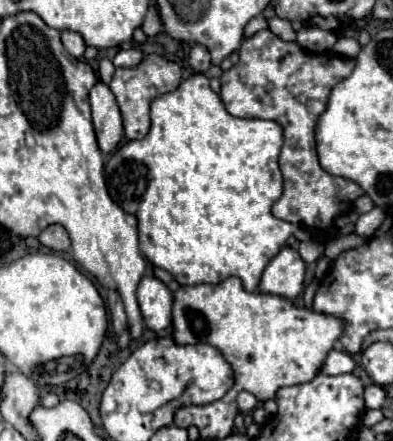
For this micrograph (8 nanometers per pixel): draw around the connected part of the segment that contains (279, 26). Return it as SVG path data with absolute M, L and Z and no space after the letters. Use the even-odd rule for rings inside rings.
M277 16L271 18L271 20L269 20L269 28L271 28L281 40L285 40L285 42L295 40L295 30L293 30L291 22L285 20L285 18L277 18Z

